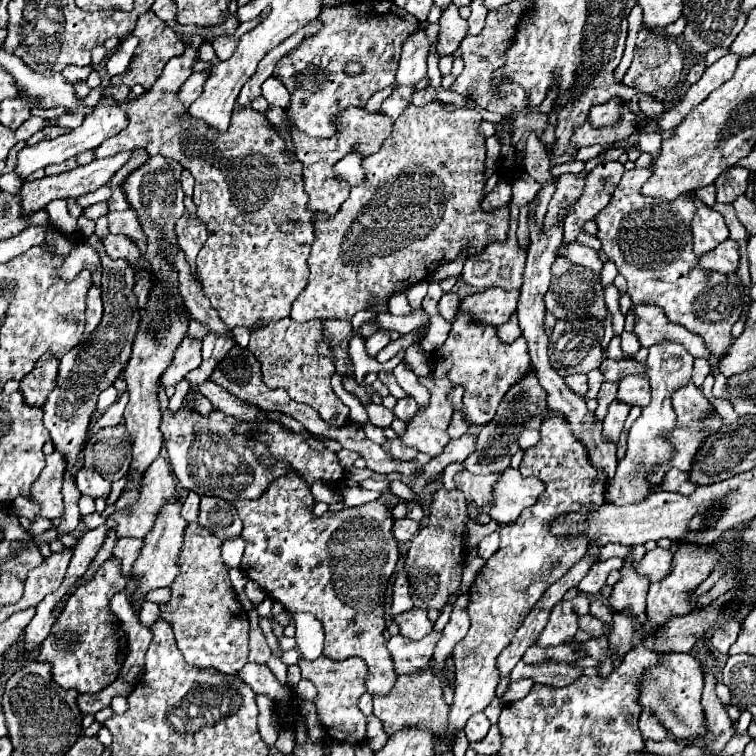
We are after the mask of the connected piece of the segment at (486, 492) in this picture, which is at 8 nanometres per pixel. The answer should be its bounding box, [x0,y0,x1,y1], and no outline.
[454,470,498,520]

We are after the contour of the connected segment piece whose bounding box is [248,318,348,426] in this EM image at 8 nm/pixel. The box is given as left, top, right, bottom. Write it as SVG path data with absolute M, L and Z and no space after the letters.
M282 318L276 324L252 330L248 350L262 364L262 380L268 388L284 388L292 400L312 406L326 422L334 426L344 426L348 422L348 406L342 404L330 386L334 362L328 344L322 340L320 322L298 324L292 318Z

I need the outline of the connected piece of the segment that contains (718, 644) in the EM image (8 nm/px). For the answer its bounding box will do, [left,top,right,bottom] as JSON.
[712,620,740,654]

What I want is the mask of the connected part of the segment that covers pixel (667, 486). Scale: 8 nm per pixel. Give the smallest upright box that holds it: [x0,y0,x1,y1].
[662,470,696,494]

